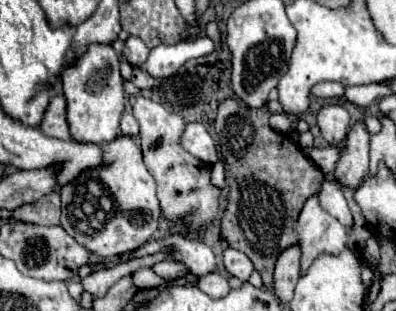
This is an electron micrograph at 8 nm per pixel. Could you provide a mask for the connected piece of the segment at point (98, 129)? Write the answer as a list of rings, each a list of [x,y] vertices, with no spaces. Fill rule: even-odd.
[[[96,44],[96,48],[88,48],[88,56],[80,56],[80,64],[76,68],[66,68],[62,72],[62,94],[66,98],[66,118],[72,140],[84,144],[102,144],[112,142],[120,132],[120,116],[124,112],[124,88],[120,76],[120,58],[114,48],[104,48],[104,44]],[[92,80],[106,80],[98,88],[90,88]]]

